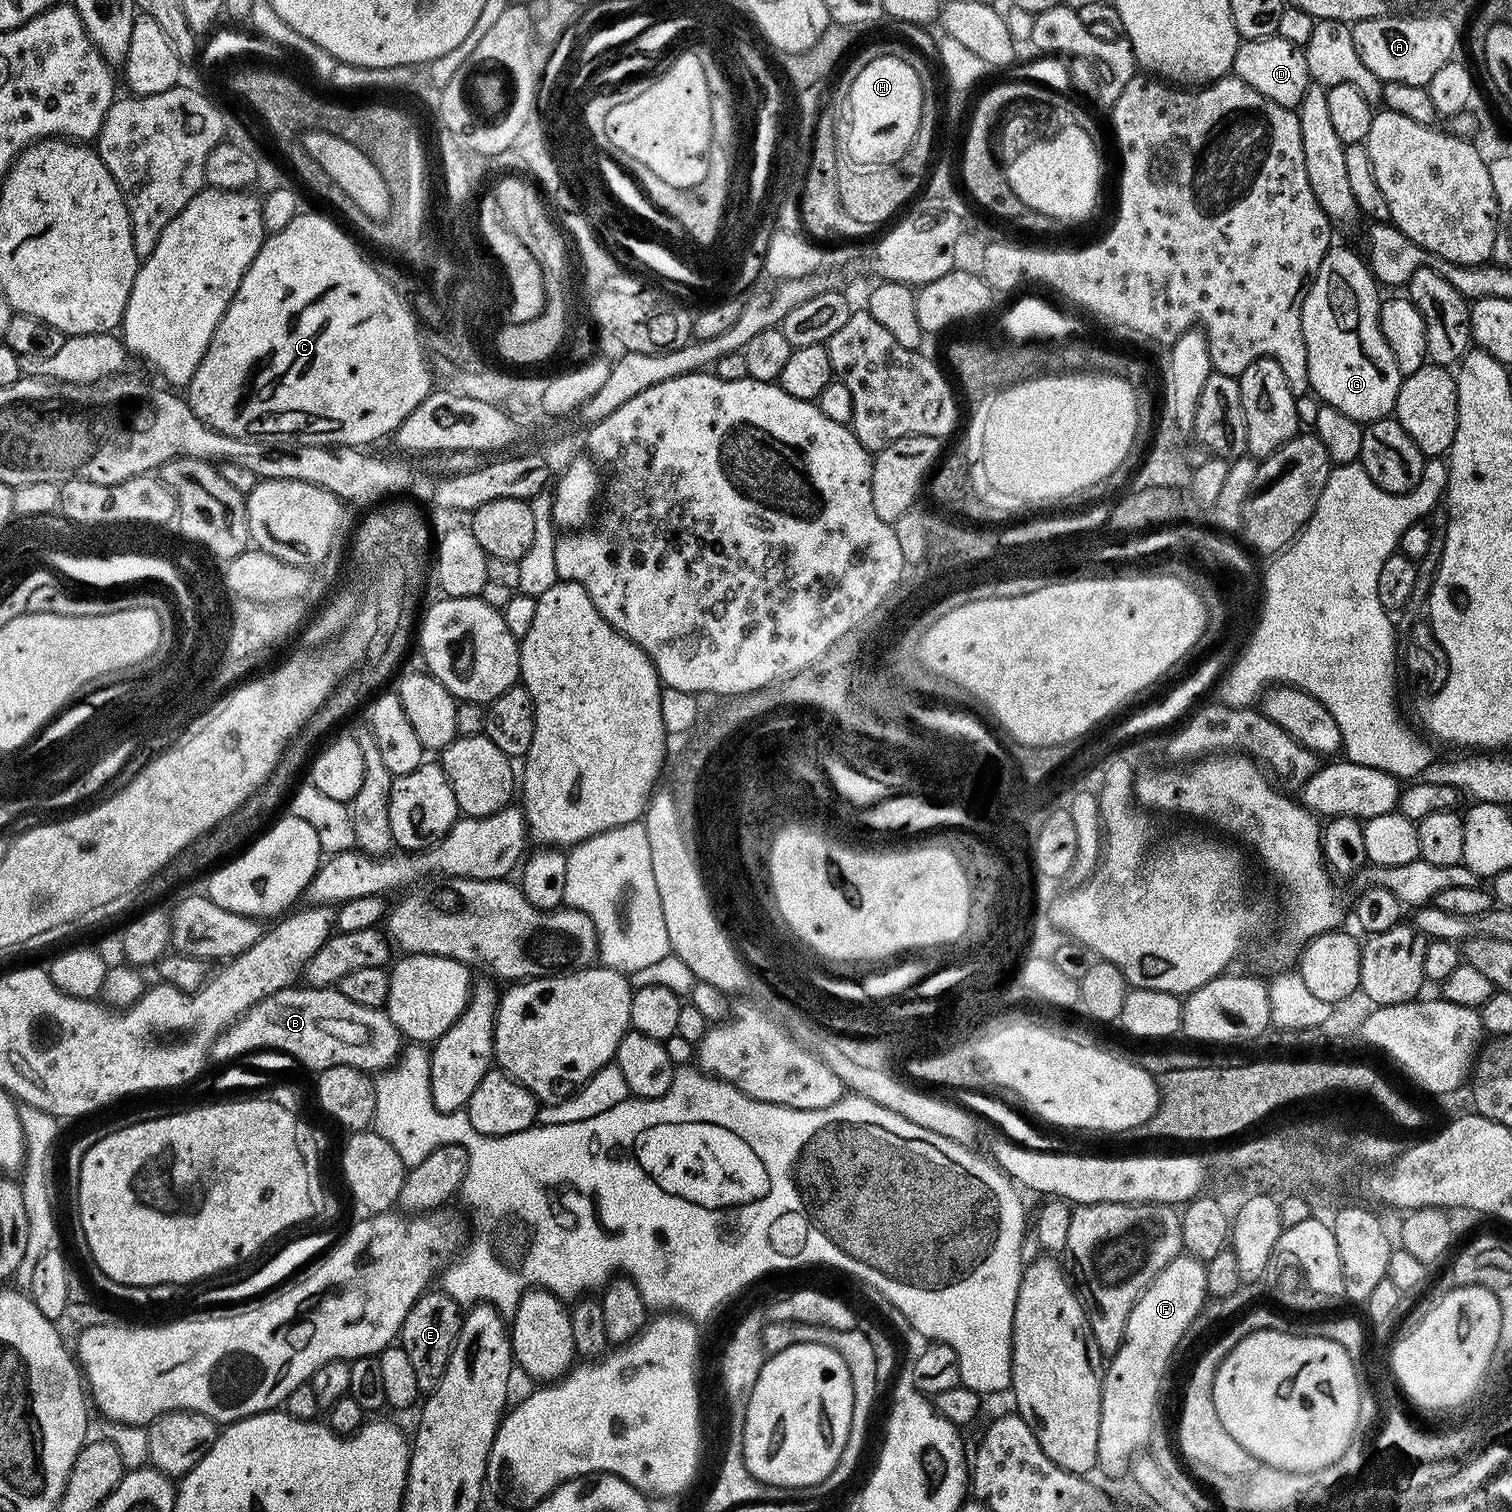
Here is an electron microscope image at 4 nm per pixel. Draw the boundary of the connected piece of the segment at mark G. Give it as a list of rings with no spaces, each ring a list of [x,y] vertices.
[[[1332,246],[1322,258],[1301,308],[1302,334],[1308,355],[1307,387],[1313,388],[1311,391],[1317,401],[1327,407],[1342,410],[1342,414],[1354,418],[1361,426],[1367,426],[1374,420],[1386,419],[1395,413],[1402,379],[1398,362],[1394,362],[1394,354],[1390,346],[1386,346],[1386,338],[1380,329],[1382,295],[1379,290],[1378,281],[1361,253],[1359,256],[1348,248]]]

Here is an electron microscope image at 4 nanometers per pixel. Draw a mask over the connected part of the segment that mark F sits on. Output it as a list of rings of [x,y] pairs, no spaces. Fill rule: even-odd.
[[[1181,1254],[1157,1274],[1154,1282],[1138,1298],[1134,1310],[1130,1310],[1124,1341],[1120,1343],[1116,1355],[1107,1361],[1108,1369],[1103,1369],[1102,1372],[1101,1421],[1098,1424],[1096,1463],[1099,1471],[1104,1471],[1108,1476],[1127,1477],[1136,1452],[1145,1447],[1152,1436],[1152,1426],[1158,1420],[1156,1399],[1160,1396],[1160,1383],[1164,1380],[1164,1371],[1167,1370],[1180,1339],[1189,1335],[1191,1323],[1209,1299],[1207,1272],[1207,1267],[1200,1260],[1189,1254]]]

